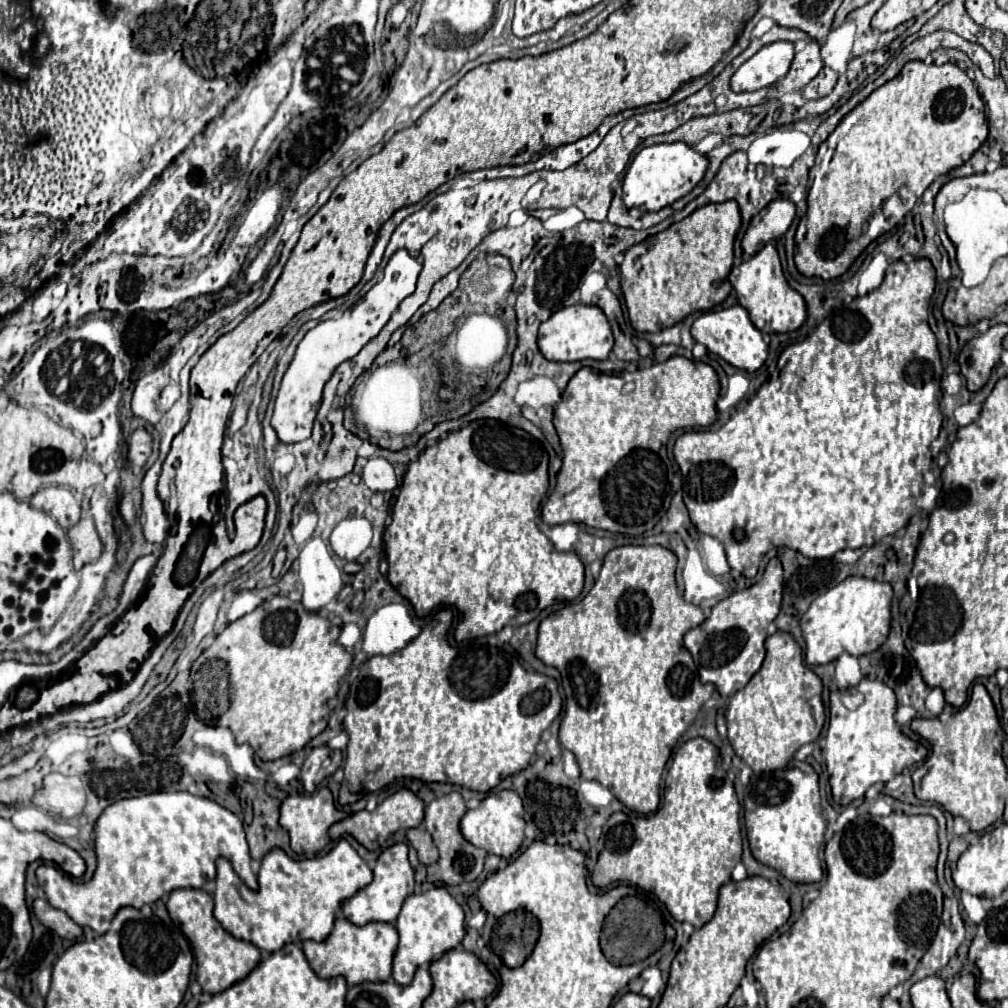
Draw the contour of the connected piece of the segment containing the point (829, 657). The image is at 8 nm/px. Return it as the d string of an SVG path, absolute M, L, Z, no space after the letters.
M849 576L835 588L817 596L801 618L807 664L827 664L837 660L843 652L863 656L877 650L889 634L891 598L893 590L887 582L859 576Z

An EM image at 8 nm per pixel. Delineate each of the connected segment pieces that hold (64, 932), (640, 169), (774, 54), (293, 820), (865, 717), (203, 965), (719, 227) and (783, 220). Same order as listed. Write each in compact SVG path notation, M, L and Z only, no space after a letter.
M37 898L35 904L33 904L33 912L35 912L35 916L39 918L39 922L43 926L47 926L49 930L57 932L65 940L77 940L83 934L79 924L75 924L65 912L53 908L47 900Z
M683 142L673 144L655 144L641 148L633 162L627 166L623 178L623 204L627 208L639 208L643 212L657 212L665 206L671 206L675 200L691 192L703 178L707 170L707 158L697 154L691 146Z
M775 42L763 46L753 58L749 58L731 78L733 92L753 92L773 86L787 76L795 48L791 42Z
M319 788L311 794L289 795L281 802L279 812L281 812L279 824L283 826L283 830L287 830L287 834L291 838L291 850L295 854L319 854L323 850L323 846L329 842L329 836L327 836L329 826L339 822L341 818L345 818L345 812L335 808L329 788Z
M863 678L857 686L857 690L865 696L865 702L857 708L857 710L847 710L842 704L841 692L835 690L829 696L829 728L827 728L827 736L825 736L825 762L827 762L827 772L829 772L829 784L833 788L833 802L847 806L849 802L863 798L863 794L867 792L869 786L877 784L877 782L889 782L893 776L901 774L903 768L909 768L921 760L925 760L927 756L927 748L921 742L915 742L911 738L907 738L901 728L897 726L893 714L897 710L897 702L895 702L895 694L893 690L877 680L869 680Z
M173 890L167 902L167 910L171 920L183 930L183 934L189 938L195 962L197 962L197 982L201 984L203 992L207 994L219 994L223 986L231 986L231 982L239 982L251 966L259 966L261 952L249 942L235 940L229 932L221 928L221 924L213 916L213 898L205 890Z
M735 200L711 204L695 210L685 220L671 224L667 230L631 246L625 252L625 258L619 266L621 270L621 290L627 304L629 322L639 332L661 332L663 328L669 328L677 322L681 322L685 316L693 312L707 312L719 306L731 292L731 284L727 280L729 270L733 266L733 242L735 234L741 226L741 216Z
M773 200L757 216L753 216L741 248L745 254L753 256L771 240L783 236L795 218L795 204L791 200Z

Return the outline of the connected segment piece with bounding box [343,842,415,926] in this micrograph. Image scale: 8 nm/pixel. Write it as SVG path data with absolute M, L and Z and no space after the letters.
M399 842L391 848L387 848L377 858L377 864L373 870L373 882L369 886L365 886L363 890L359 890L351 900L347 900L343 904L343 916L357 926L365 926L369 922L393 924L395 918L399 916L399 910L403 908L405 898L413 894L413 888L415 888L415 876L413 876L409 858L407 858L407 844Z

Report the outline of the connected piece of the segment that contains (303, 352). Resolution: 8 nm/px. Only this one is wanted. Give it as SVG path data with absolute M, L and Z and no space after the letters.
M403 248L397 250L391 260L385 266L385 276L381 282L377 282L365 296L363 302L357 302L351 310L343 312L337 320L325 320L319 322L313 330L305 334L305 338L299 342L295 356L281 380L281 388L275 398L275 412L271 418L271 426L275 428L277 436L287 442L301 442L311 436L311 426L315 420L315 414L321 404L321 394L325 382L331 378L333 370L353 356L359 354L359 350L379 334L379 330L387 324L391 314L397 310L397 306L415 292L415 282L421 272L421 264Z

